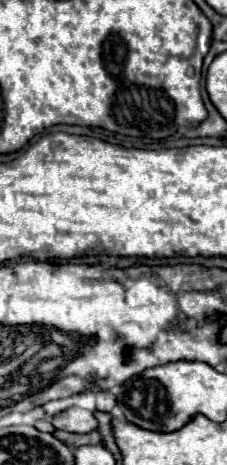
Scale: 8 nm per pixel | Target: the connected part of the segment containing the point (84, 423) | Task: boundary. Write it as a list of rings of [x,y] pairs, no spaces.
[[[67,408],[61,414],[51,418],[51,424],[65,432],[77,432],[77,434],[89,434],[99,428],[99,422],[91,410],[83,408]]]

